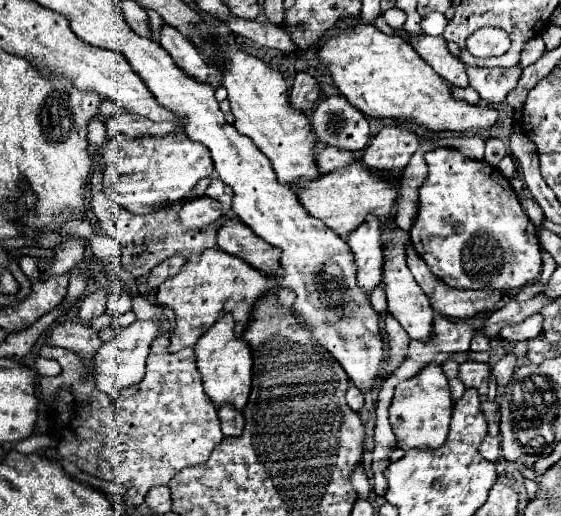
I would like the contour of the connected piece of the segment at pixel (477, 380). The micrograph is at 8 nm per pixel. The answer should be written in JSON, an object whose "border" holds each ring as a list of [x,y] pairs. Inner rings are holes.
{"border":[[[464,362],[458,368],[458,380],[462,380],[466,388],[476,388],[478,394],[484,398],[488,394],[488,372],[490,372],[488,364]]]}

